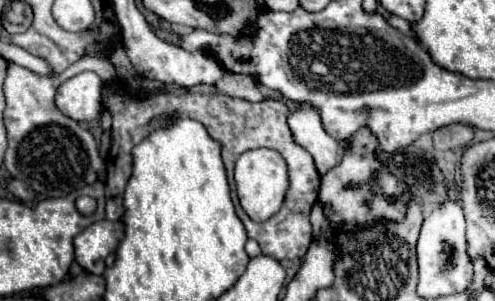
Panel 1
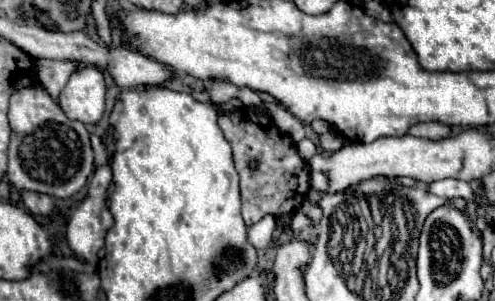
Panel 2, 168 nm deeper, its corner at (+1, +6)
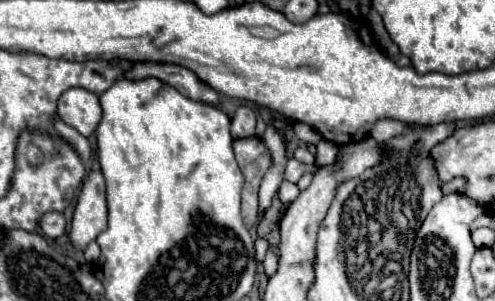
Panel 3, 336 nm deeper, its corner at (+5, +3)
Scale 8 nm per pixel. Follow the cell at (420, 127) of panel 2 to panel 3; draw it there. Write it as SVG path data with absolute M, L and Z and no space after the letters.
M381 118L381 120L377 120L377 122L371 126L369 136L375 138L377 142L385 142L385 140L389 140L389 138L393 138L393 136L403 134L405 128L407 128L407 124L403 124L403 122L399 122L399 120Z

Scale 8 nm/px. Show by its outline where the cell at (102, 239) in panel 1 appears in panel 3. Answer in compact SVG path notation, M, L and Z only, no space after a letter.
M91 172L77 198L69 238L77 250L85 250L107 228L107 200L105 178L101 172Z

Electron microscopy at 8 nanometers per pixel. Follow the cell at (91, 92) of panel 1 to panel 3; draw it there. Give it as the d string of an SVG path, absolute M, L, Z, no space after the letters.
M69 88L67 92L63 92L57 104L57 112L65 124L75 128L83 136L93 134L97 124L101 122L99 96L83 88Z

